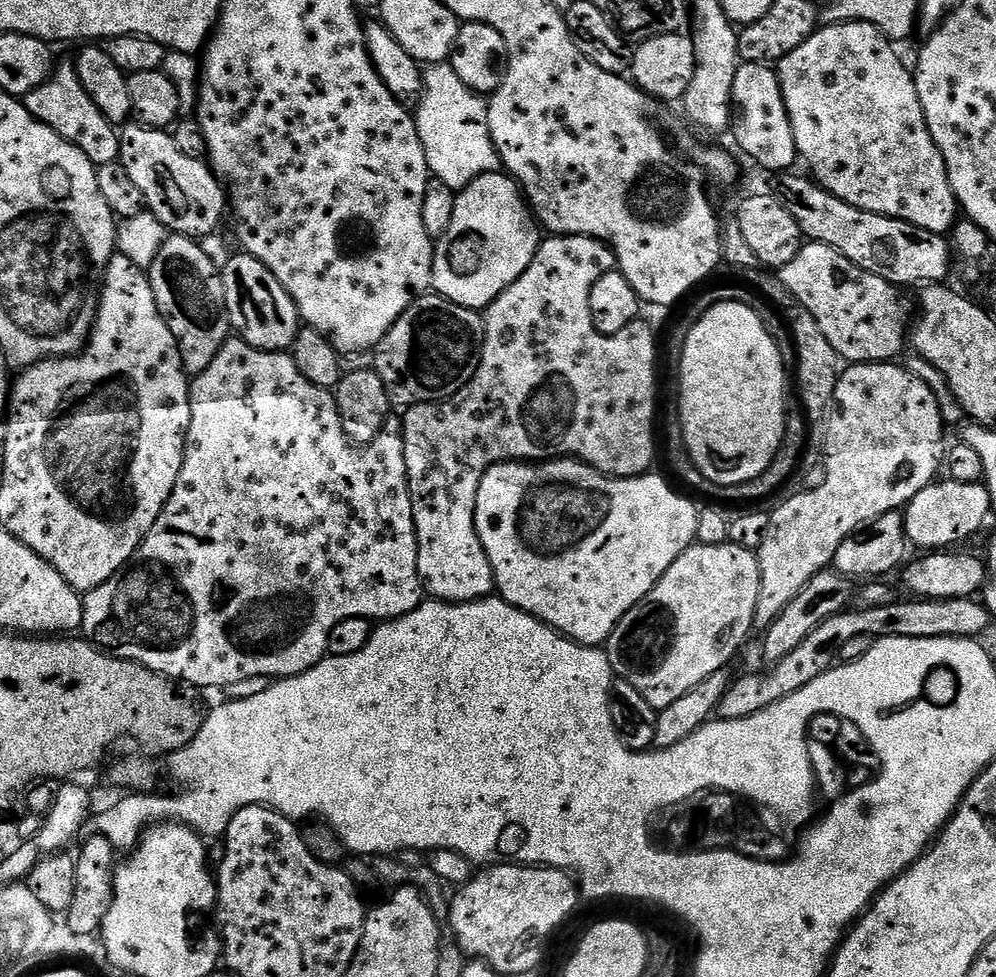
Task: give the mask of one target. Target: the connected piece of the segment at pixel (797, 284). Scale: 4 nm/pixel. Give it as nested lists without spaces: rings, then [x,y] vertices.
[[[801,243],[794,262],[779,269],[778,275],[786,290],[794,294],[797,305],[818,322],[818,330],[826,334],[826,342],[834,346],[841,361],[882,364],[895,361],[905,351],[910,320],[904,317],[901,289],[885,278],[862,270],[834,246]]]

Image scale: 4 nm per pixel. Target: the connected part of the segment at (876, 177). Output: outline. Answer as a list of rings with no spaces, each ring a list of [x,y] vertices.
[[[851,20],[845,24],[826,24],[817,27],[816,33],[810,38],[806,38],[806,42],[802,42],[802,46],[798,46],[798,50],[786,54],[786,58],[780,60],[778,75],[782,86],[782,98],[786,102],[786,114],[790,118],[790,126],[794,130],[796,151],[799,159],[803,163],[804,160],[808,163],[808,168],[813,173],[808,172],[814,177],[816,184],[828,191],[829,194],[841,199],[842,202],[857,207],[860,211],[905,220],[905,222],[912,223],[916,227],[921,227],[922,230],[948,234],[955,229],[962,209],[956,203],[956,195],[950,186],[950,178],[946,170],[946,162],[942,158],[942,150],[938,150],[938,146],[928,129],[926,114],[922,110],[922,102],[918,102],[918,90],[916,89],[916,77],[913,69],[909,65],[907,68],[900,61],[899,54],[892,48],[895,48],[893,41],[878,31],[870,22]]]

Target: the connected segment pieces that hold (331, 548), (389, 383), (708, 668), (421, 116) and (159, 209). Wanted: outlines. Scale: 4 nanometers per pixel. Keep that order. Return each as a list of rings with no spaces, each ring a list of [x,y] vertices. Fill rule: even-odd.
[[[230,338],[222,346],[222,350],[191,381],[188,389],[190,398],[190,426],[184,439],[184,461],[182,470],[178,474],[178,482],[174,482],[174,490],[154,526],[150,526],[150,534],[138,546],[128,563],[120,571],[114,573],[102,586],[98,586],[93,592],[83,597],[84,602],[84,623],[82,625],[83,639],[87,640],[93,648],[100,649],[116,656],[120,660],[133,660],[135,664],[146,666],[151,672],[157,672],[160,676],[166,676],[173,682],[181,685],[193,684],[196,688],[220,688],[227,689],[229,684],[234,682],[246,682],[246,678],[283,678],[286,676],[301,676],[306,670],[310,670],[319,660],[329,655],[328,639],[330,630],[338,626],[338,622],[346,622],[350,618],[362,618],[369,622],[383,622],[385,620],[397,620],[399,616],[410,614],[422,603],[422,585],[418,574],[418,542],[416,541],[416,527],[414,526],[414,510],[410,502],[410,490],[408,489],[408,475],[406,474],[406,446],[404,445],[404,426],[401,417],[396,414],[389,415],[384,423],[384,429],[369,444],[355,445],[349,441],[348,435],[342,430],[342,418],[338,414],[335,395],[327,388],[319,388],[314,382],[310,382],[298,370],[295,359],[287,351],[263,352],[261,348],[255,348],[239,338]]]
[[[425,294],[412,303],[408,309],[398,318],[398,322],[394,322],[394,326],[382,338],[382,342],[376,345],[374,349],[374,357],[376,356],[376,364],[374,363],[374,371],[382,378],[382,382],[386,386],[386,394],[388,395],[389,405],[396,410],[407,410],[413,408],[415,404],[438,404],[448,400],[454,394],[461,392],[467,384],[474,378],[474,374],[480,365],[480,355],[484,349],[484,317],[477,309],[467,308],[466,306],[458,306],[454,302],[450,302],[445,296],[435,294]]]
[[[723,542],[723,544],[700,544],[693,543],[692,547],[686,549],[684,553],[678,557],[670,566],[670,570],[666,570],[666,574],[662,574],[662,578],[654,586],[654,590],[650,590],[650,594],[646,594],[646,598],[642,602],[635,604],[625,616],[618,622],[618,626],[610,634],[606,651],[608,661],[612,667],[613,673],[619,679],[630,682],[630,686],[634,686],[638,690],[638,694],[642,694],[642,698],[646,698],[646,702],[650,702],[650,706],[654,709],[662,709],[670,706],[674,702],[678,702],[678,698],[682,698],[682,694],[686,694],[690,690],[694,690],[694,686],[698,686],[698,682],[706,682],[706,678],[710,678],[710,674],[714,674],[718,670],[729,667],[733,662],[732,655],[739,650],[744,644],[744,639],[751,632],[754,632],[756,622],[756,607],[758,606],[758,590],[760,589],[760,561],[755,551],[748,551],[740,548],[736,544]]]
[[[451,63],[424,68],[424,94],[414,112],[418,138],[426,150],[428,171],[446,186],[459,190],[470,186],[482,174],[501,171],[500,155],[488,125],[488,100],[470,91],[454,74]]]
[[[139,122],[129,123],[119,133],[118,163],[126,166],[131,180],[142,190],[147,211],[154,213],[169,233],[193,238],[211,236],[224,216],[226,189],[203,159],[195,160],[190,153],[183,152],[175,138],[168,135],[172,134],[158,128],[146,128]]]

